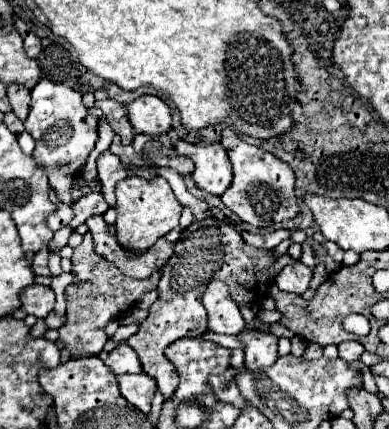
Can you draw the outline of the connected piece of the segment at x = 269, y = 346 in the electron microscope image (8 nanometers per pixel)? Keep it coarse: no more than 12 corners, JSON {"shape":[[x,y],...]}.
{"shape":[[244,328],[244,366],[262,370],[278,358],[278,338]]}

